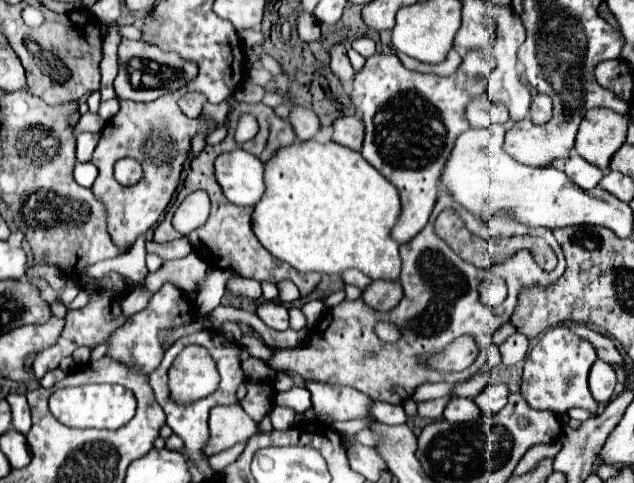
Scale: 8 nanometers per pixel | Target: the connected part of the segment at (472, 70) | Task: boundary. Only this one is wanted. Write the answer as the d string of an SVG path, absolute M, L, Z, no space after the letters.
M469 52L453 76L439 78L433 74L419 74L419 72L403 70L403 64L399 62L395 54L373 54L367 58L361 72L355 74L351 104L355 106L365 126L365 142L363 142L361 154L391 184L395 184L401 194L403 210L401 210L399 222L395 224L391 232L391 236L399 244L411 240L429 222L431 210L435 206L435 198L439 196L439 178L443 174L443 166L447 164L447 158L451 150L455 148L459 134L471 128L465 118L465 106L485 90L485 80L493 68L495 68L493 60L483 58L479 52Z

